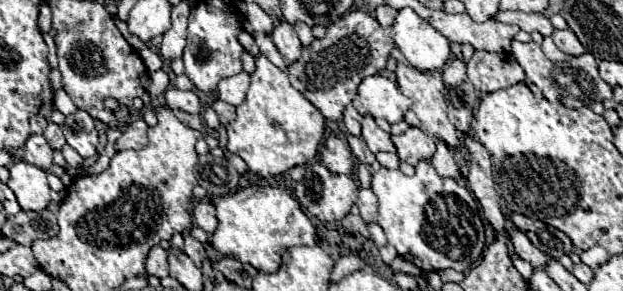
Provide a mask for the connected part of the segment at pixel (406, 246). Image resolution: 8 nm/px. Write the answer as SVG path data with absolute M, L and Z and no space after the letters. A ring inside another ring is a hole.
M417 163L413 177L403 175L399 169L381 167L373 173L371 189L379 201L377 223L383 227L387 241L419 269L441 271L451 267L467 271L483 253L485 233L475 197L453 179L441 179L429 163Z

